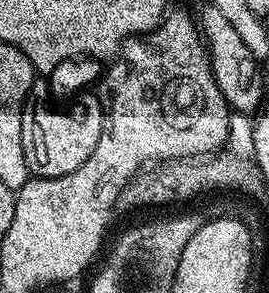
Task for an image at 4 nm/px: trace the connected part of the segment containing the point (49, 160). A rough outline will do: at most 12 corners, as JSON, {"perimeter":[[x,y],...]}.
{"perimeter":[[34,79],[21,110],[23,154],[34,177],[71,174],[105,126],[100,95],[52,108]]}

